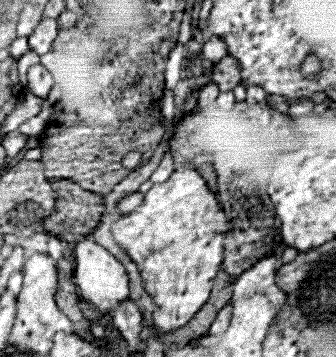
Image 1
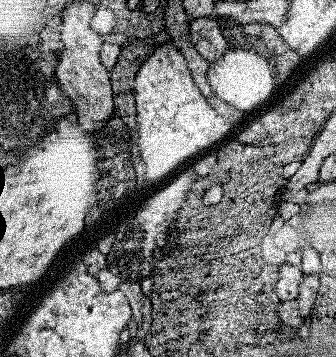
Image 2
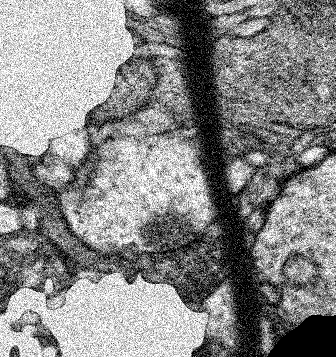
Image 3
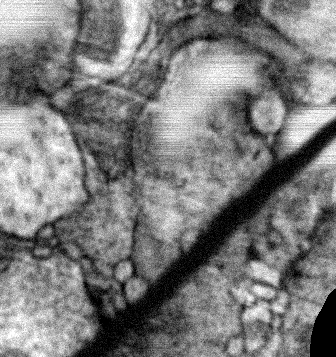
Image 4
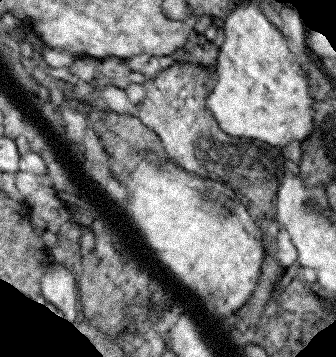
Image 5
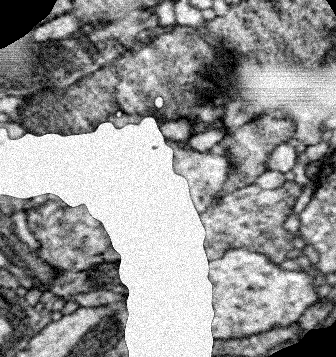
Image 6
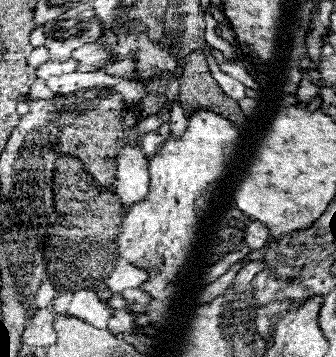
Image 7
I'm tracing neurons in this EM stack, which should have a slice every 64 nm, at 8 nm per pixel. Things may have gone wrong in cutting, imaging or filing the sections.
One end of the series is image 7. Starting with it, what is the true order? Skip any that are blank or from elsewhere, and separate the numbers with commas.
7, 6, 4, 3, 5, 1, 2

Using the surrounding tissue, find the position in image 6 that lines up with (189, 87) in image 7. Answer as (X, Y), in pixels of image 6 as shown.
(255, 126)

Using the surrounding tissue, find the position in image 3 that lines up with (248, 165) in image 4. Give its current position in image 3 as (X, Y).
(122, 141)

